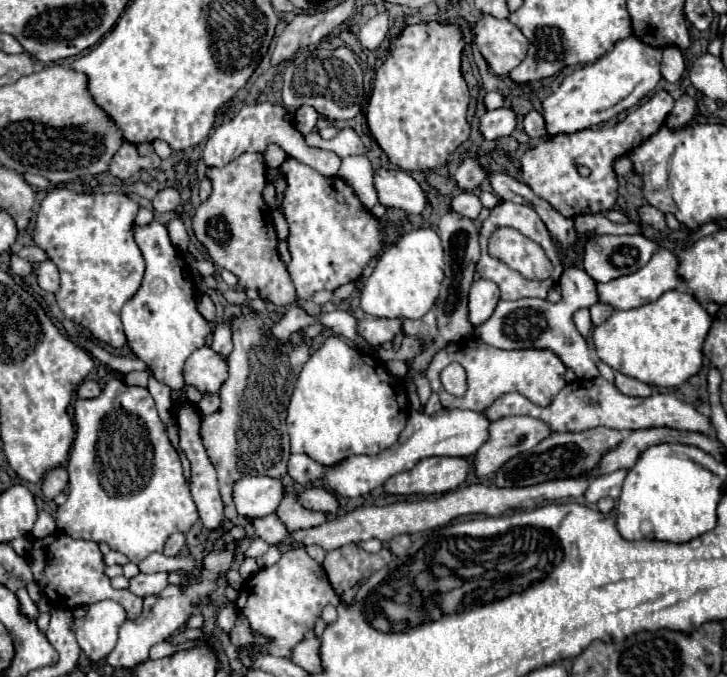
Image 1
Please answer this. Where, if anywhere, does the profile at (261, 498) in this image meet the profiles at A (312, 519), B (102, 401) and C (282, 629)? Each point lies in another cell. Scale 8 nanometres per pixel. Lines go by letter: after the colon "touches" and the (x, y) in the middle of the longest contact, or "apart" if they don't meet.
A: touches (279, 500)
B: apart
C: apart

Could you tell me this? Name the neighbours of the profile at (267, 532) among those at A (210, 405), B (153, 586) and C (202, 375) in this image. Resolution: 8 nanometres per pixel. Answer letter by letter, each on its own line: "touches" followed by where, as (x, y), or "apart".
A: apart
B: apart
C: apart

